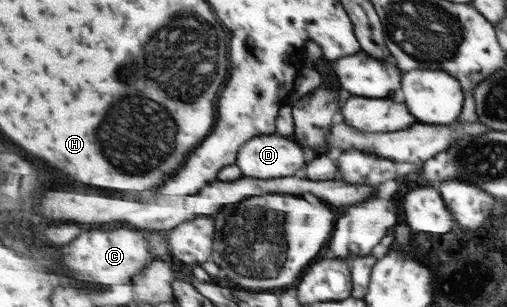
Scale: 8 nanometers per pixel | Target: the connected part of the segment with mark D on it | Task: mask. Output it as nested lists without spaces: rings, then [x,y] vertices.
[[[258,135],[242,147],[238,164],[244,177],[276,178],[292,176],[306,160],[300,146],[290,142],[290,137]]]

